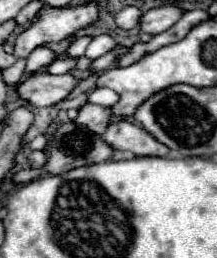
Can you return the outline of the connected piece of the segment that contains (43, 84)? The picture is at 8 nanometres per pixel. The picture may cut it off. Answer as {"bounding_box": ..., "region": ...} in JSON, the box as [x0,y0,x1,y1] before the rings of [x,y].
{"bounding_box":[17,73,77,107],"region":[[[33,73],[23,83],[17,85],[21,99],[33,107],[55,105],[75,89],[77,79],[71,73],[51,75],[51,73]]]}

